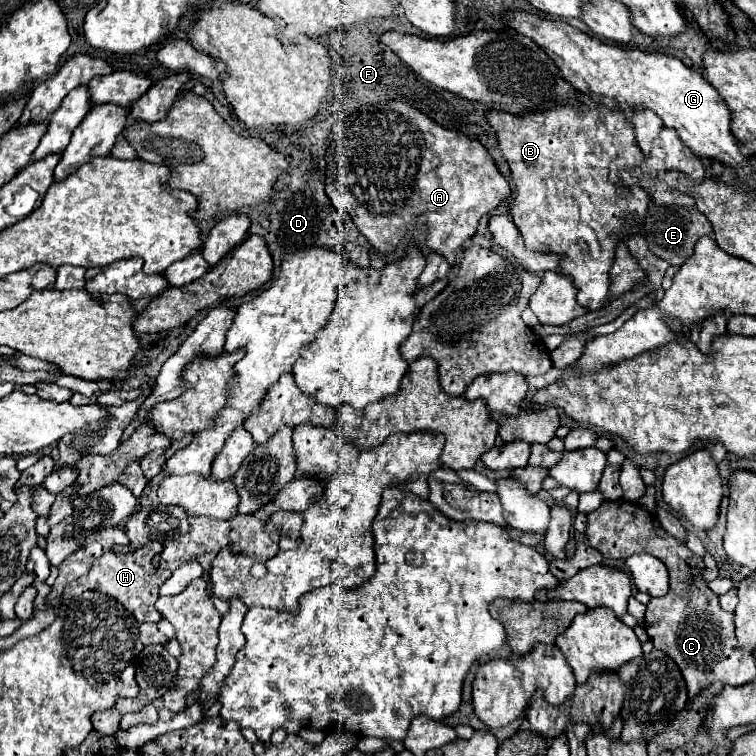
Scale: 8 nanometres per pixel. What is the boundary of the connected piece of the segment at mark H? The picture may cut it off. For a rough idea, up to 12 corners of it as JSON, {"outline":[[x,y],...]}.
{"outline":[[153,540],[127,554],[103,554],[63,598],[99,590],[137,622],[161,620],[159,588],[171,570],[153,566]]}

